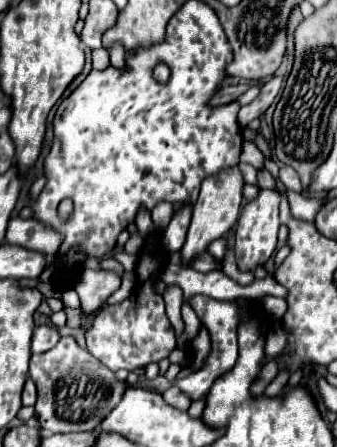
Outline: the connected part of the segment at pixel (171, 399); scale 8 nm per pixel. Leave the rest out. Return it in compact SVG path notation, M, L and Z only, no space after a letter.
M171 386L169 390L165 390L165 392L163 392L163 400L165 400L169 406L177 408L177 410L187 410L189 404L191 404L191 400L189 400L187 396L183 396L183 392L177 390L177 386Z

